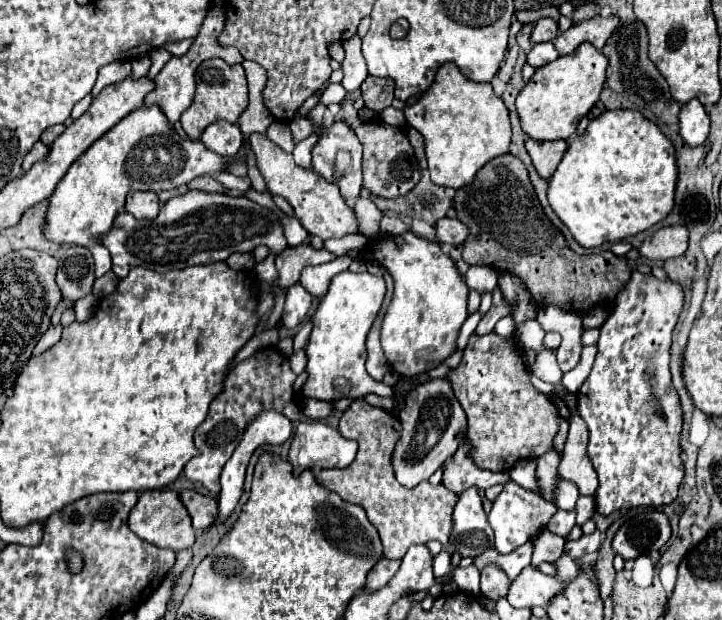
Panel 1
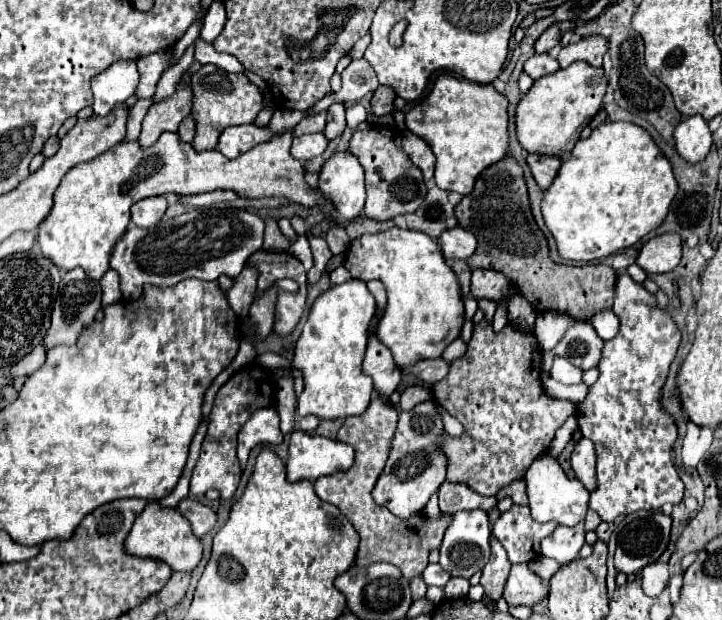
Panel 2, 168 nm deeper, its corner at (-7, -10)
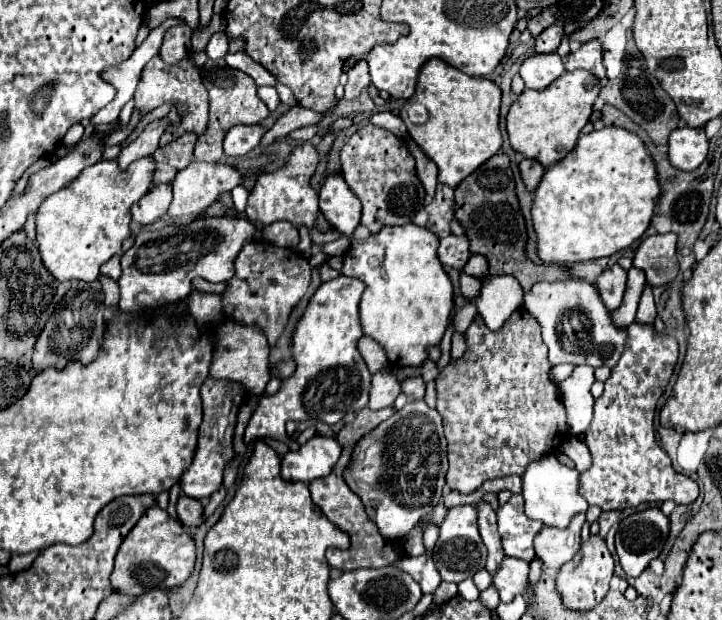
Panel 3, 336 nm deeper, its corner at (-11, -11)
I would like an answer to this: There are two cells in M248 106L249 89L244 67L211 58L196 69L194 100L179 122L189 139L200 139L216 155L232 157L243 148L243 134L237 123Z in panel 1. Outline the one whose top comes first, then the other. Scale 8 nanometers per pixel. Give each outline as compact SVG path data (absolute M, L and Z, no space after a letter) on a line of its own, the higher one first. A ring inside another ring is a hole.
M211 58L196 69L195 95L192 105L180 117L184 132L189 139L198 140L207 126L217 121L238 123L238 119L249 106L249 89L244 67L227 64L222 59Z
M217 121L207 126L200 141L216 155L232 157L243 148L243 134L237 123Z

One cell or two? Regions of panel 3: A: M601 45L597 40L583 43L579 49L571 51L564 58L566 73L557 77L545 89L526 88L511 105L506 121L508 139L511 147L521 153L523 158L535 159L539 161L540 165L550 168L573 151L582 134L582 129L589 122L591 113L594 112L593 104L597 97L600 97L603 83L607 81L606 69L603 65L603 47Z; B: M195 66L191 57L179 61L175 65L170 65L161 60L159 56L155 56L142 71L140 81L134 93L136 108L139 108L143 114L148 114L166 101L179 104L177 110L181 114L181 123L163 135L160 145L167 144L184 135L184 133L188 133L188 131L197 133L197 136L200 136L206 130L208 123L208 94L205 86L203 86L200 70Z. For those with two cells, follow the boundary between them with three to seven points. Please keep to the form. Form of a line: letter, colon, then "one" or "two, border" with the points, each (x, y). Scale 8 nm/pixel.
A: two, border (566, 72), (582, 68), (604, 81)
B: one

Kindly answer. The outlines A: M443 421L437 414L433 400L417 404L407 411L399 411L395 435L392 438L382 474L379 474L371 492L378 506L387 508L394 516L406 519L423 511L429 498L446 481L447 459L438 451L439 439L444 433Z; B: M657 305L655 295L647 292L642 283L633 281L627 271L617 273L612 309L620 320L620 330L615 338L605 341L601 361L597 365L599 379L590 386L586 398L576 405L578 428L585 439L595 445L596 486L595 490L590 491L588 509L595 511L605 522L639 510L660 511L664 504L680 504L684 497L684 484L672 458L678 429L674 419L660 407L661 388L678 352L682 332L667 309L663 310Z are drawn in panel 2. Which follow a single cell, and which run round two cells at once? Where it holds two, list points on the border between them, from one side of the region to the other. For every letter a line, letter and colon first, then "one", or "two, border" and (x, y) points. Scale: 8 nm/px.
A: one
B: one

